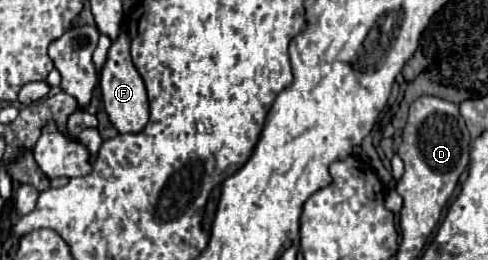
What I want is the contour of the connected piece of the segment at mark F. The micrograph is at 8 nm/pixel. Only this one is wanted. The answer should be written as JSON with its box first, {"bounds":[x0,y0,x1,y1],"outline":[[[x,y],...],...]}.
{"bounds":[99,31,149,133],"outline":[[[125,31],[119,33],[119,37],[113,41],[107,53],[107,61],[101,67],[99,73],[99,85],[101,85],[101,95],[103,95],[103,105],[105,111],[113,123],[113,127],[119,133],[139,133],[147,121],[149,121],[149,101],[147,101],[147,91],[145,83],[141,79],[141,73],[131,61],[131,39]]]}

